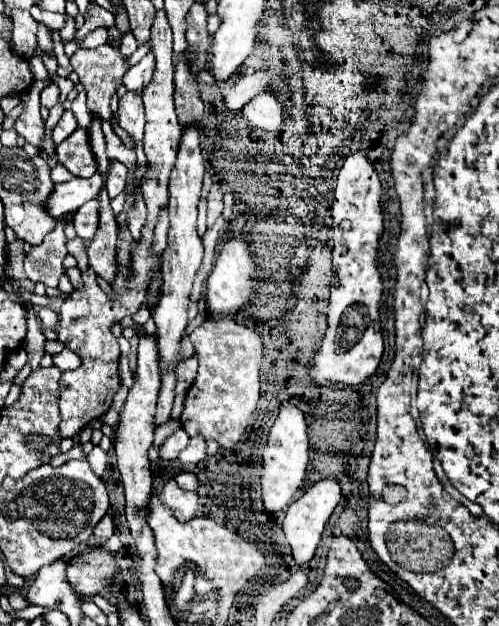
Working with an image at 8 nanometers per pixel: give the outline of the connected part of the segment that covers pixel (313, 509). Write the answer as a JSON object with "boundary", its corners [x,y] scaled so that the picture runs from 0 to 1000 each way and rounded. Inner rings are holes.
{"boundary":[[[653,762],[637,772],[629,772],[597,800],[589,800],[577,816],[573,816],[573,826],[569,826],[569,835],[565,835],[565,845],[573,851],[573,861],[585,874],[585,887],[593,893],[593,899],[609,903],[613,896],[621,896],[629,890],[629,880],[637,874],[637,864],[645,858],[645,848],[649,848],[649,839],[657,832],[657,826],[665,823],[669,810],[681,804],[685,797],[685,778],[681,778],[681,768],[673,768],[673,762]]]}

